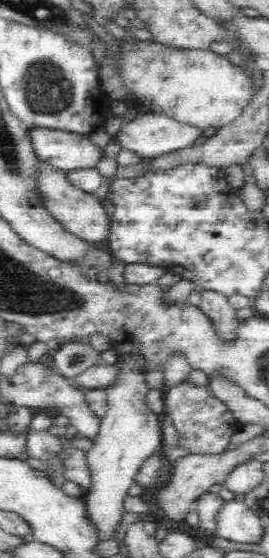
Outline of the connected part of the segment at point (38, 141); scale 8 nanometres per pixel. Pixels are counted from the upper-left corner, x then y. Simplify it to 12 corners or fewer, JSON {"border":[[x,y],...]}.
{"border":[[29,131],[37,159],[67,174],[98,169],[87,136]]}

